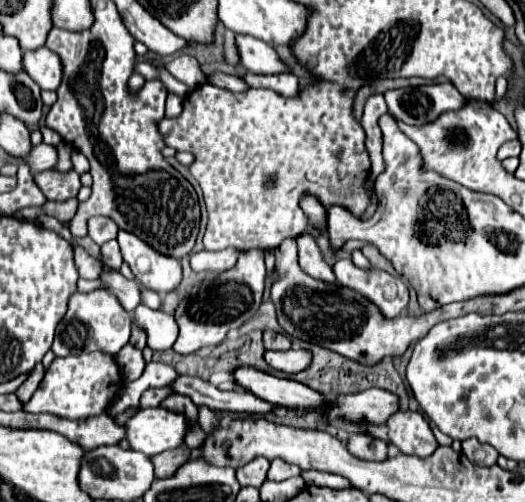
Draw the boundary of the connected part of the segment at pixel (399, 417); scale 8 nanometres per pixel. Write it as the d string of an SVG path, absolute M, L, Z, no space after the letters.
M397 411L387 421L389 441L405 455L429 457L439 445L431 433L427 419L421 413Z

